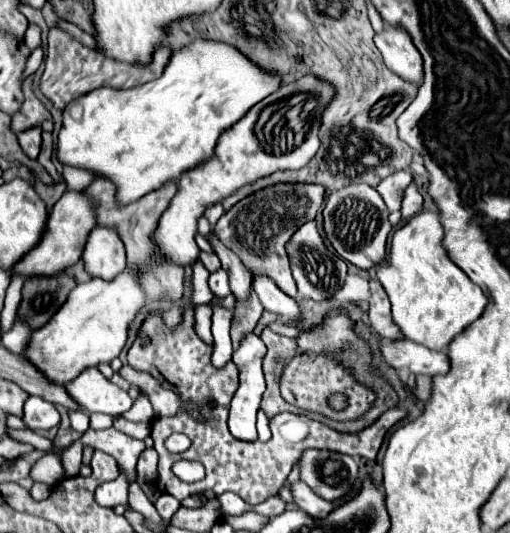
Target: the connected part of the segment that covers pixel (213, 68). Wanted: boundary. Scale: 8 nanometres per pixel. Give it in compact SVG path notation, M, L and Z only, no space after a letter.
M195 41L171 55L165 73L157 81L149 81L131 91L97 89L75 99L63 111L63 127L57 137L57 161L91 171L115 185L117 205L129 205L139 197L157 191L169 181L179 181L183 173L195 169L215 153L217 139L233 127L253 105L277 89L277 77L253 69L237 49L229 49L217 41Z

